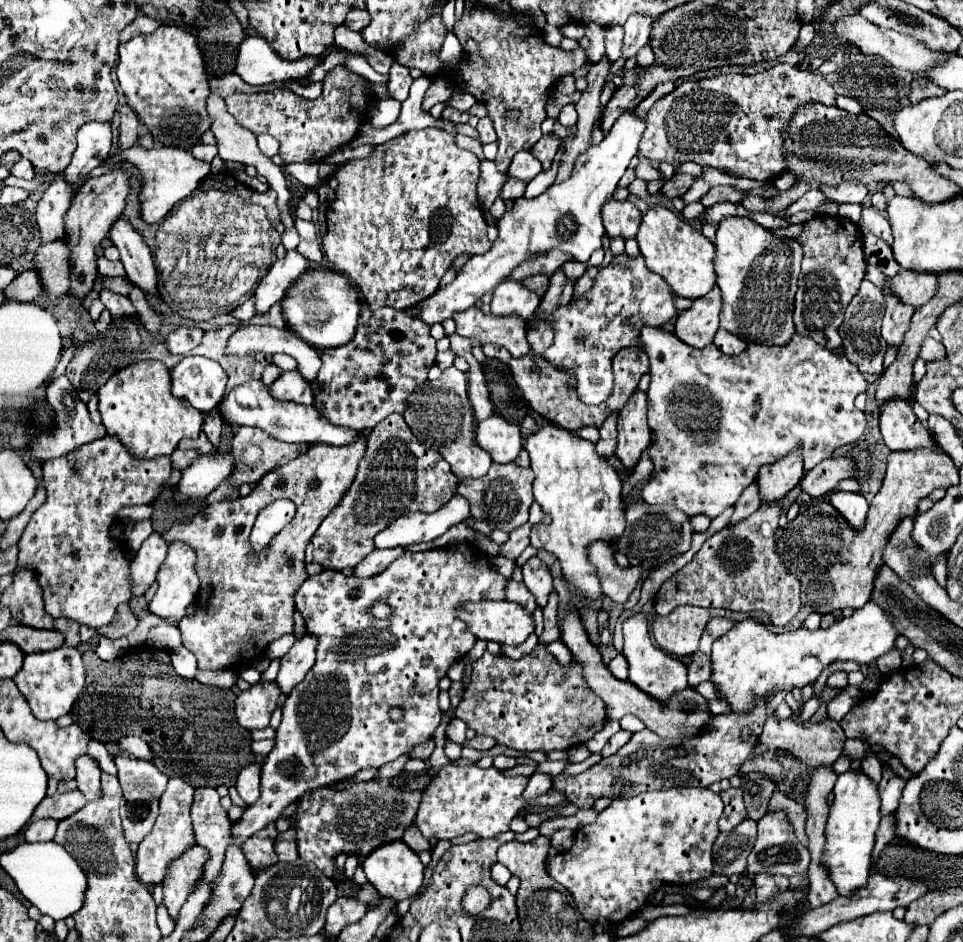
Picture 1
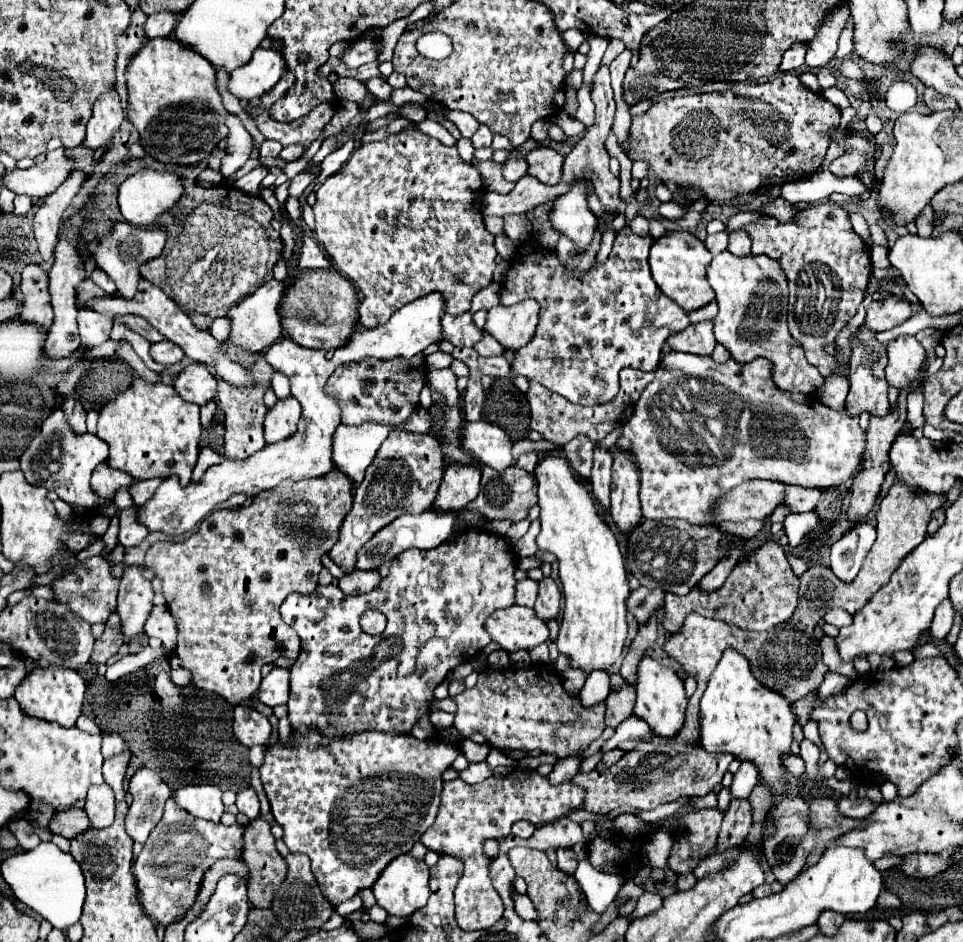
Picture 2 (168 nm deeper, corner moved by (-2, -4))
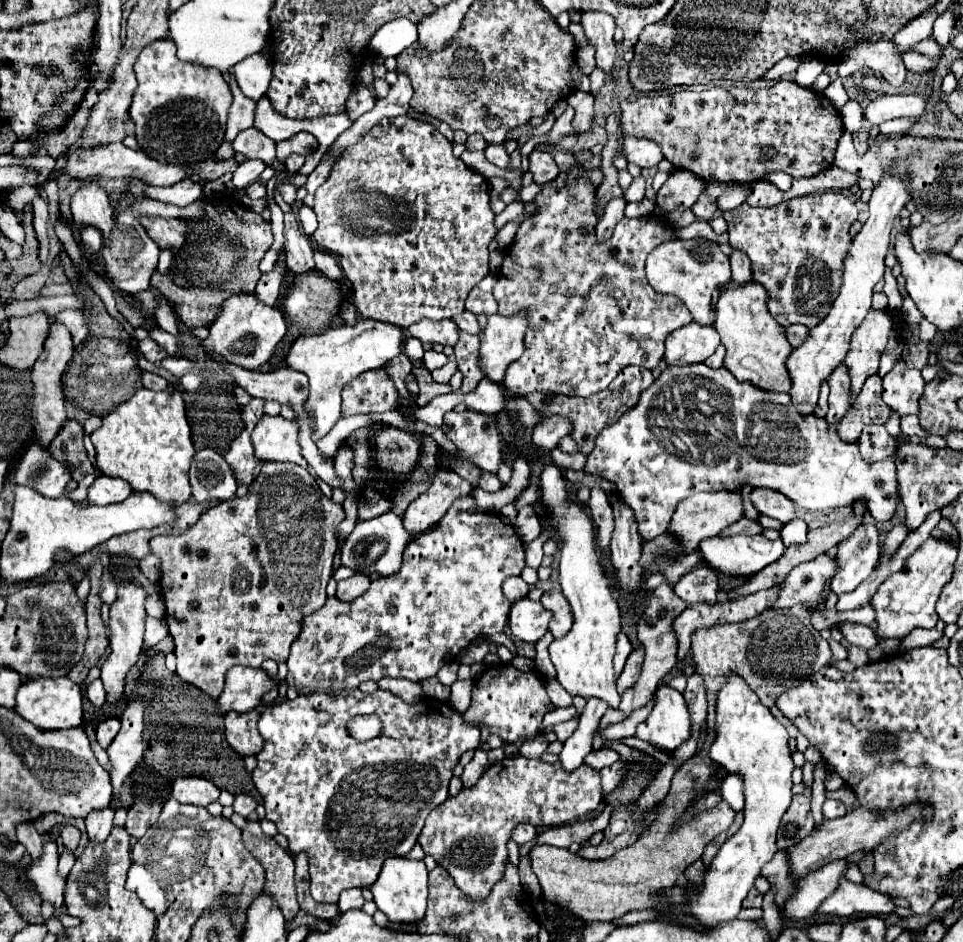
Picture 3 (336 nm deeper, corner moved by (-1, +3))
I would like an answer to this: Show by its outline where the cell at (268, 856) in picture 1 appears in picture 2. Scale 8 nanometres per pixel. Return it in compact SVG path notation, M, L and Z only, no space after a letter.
M254 820L244 838L244 862L250 868L248 898L256 908L270 908L270 902L286 876L286 860L274 846L268 822Z

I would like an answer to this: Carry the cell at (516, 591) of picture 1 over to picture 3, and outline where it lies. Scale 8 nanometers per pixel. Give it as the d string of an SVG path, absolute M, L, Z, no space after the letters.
M509 577L509 579L505 579L505 583L503 583L503 595L511 603L527 597L527 593L529 593L529 585L521 577Z

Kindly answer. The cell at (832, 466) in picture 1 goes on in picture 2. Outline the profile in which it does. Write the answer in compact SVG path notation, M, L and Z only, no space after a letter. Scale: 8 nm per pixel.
M788 486L784 504L792 508L792 512L810 512L816 508L816 502L822 498L822 490L804 490L802 486Z

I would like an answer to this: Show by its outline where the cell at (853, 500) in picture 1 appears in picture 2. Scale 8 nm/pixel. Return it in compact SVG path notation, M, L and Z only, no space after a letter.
M858 522L852 526L852 530L848 530L836 544L830 546L830 568L834 574L844 582L852 582L874 540L876 530L872 524Z

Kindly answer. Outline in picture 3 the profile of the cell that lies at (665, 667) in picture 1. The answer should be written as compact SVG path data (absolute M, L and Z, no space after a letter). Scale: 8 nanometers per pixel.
M661 683L655 691L655 707L649 719L637 727L635 737L667 753L685 743L691 737L691 715L683 693Z

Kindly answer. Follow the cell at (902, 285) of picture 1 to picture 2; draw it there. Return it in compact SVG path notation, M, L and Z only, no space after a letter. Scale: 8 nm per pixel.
M888 294L882 300L874 300L866 308L866 324L870 330L882 332L890 330L902 322L906 322L910 316L914 316L914 304L906 300L904 296Z

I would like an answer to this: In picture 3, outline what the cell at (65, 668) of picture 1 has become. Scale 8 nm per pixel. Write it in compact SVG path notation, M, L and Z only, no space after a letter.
M41 677L23 683L17 691L17 705L15 711L37 729L55 731L55 729L71 729L83 723L83 709L81 709L81 687L75 685L69 677Z

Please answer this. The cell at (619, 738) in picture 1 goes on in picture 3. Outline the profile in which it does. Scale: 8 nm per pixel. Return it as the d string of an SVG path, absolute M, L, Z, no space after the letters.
M601 749L601 751L591 751L591 755L587 755L585 763L591 765L593 769L601 771L603 767L609 767L611 763L615 763L619 759L619 755L613 749Z

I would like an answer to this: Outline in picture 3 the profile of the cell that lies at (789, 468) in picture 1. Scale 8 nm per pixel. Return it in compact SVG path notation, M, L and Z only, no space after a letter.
M735 491L695 493L679 503L679 507L675 509L675 515L671 517L671 523L667 527L667 533L673 535L681 543L683 553L693 553L693 551L697 551L701 539L719 535L725 527L739 521L741 517L743 517L743 505L741 505L739 493L735 493Z

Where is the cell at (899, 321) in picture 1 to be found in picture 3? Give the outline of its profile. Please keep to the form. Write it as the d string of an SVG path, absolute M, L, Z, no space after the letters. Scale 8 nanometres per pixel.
M899 361L883 379L883 401L899 415L917 415L925 381L919 369L911 369Z

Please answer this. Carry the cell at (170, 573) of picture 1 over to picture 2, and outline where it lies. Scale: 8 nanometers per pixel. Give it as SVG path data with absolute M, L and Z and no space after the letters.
M154 606L150 610L144 630L148 636L158 636L168 650L174 650L178 638L178 626L176 618L172 618L172 612L166 606Z

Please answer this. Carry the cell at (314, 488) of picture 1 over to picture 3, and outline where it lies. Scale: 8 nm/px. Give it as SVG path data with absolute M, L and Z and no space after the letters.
M263 463L261 473L249 485L249 491L247 491L245 497L233 497L229 501L215 503L211 509L207 509L199 517L199 521L191 529L183 531L181 535L157 535L157 537L153 537L151 539L151 553L159 555L161 563L163 563L163 575L161 575L159 585L161 585L161 593L165 597L165 605L167 605L165 621L167 621L169 633L175 641L177 675L183 681L199 687L203 693L207 693L215 699L215 697L221 695L219 691L223 691L225 673L227 673L229 667L247 665L247 667L257 669L257 667L261 667L261 663L265 659L273 659L277 663L287 661L289 647L299 637L303 615L311 615L311 611L317 611L327 601L325 587L327 587L327 583L331 579L331 571L333 571L331 567L333 567L333 555L335 555L335 549L337 549L337 525L343 519L345 519L343 507L333 503L331 499L327 499L321 493L321 489L317 487L315 479L305 469L301 469L299 465L293 465L293 463Z

